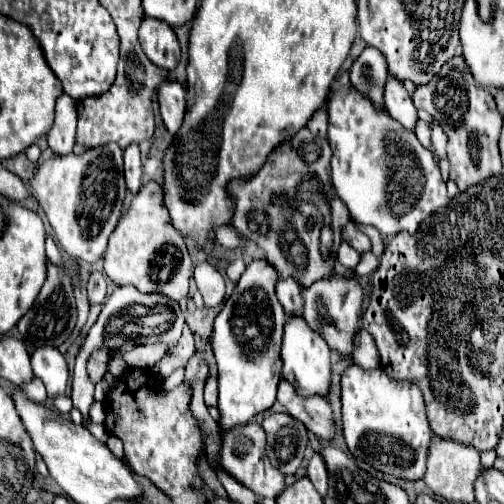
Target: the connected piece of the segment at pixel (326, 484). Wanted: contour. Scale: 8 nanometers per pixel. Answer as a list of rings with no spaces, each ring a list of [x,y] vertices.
[[[316,454],[310,458],[310,464],[308,464],[308,478],[312,478],[316,490],[326,498],[328,496],[328,488],[330,488],[330,472],[328,472],[328,466],[322,458],[322,454]]]

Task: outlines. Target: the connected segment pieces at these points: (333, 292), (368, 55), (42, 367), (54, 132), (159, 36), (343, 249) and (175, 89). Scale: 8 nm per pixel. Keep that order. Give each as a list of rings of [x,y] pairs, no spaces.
[[[332,274],[328,278],[314,282],[308,288],[302,288],[300,294],[304,298],[304,314],[302,314],[304,320],[324,336],[330,350],[338,350],[340,354],[350,354],[354,334],[360,328],[360,314],[364,302],[364,292],[356,274],[352,278],[346,278],[342,274]]]
[[[366,46],[364,52],[352,64],[350,78],[358,90],[364,90],[364,94],[368,94],[372,102],[378,102],[378,108],[384,108],[382,92],[384,92],[384,82],[388,78],[388,70],[380,50]]]
[[[34,350],[32,368],[34,368],[34,374],[44,382],[48,390],[48,400],[54,400],[60,394],[66,394],[70,372],[64,356],[58,350]]]
[[[64,94],[56,102],[56,120],[48,132],[48,148],[58,154],[70,154],[74,148],[74,134],[76,134],[76,100]]]
[[[144,18],[140,26],[140,44],[144,54],[156,66],[174,70],[180,64],[180,42],[166,22],[160,22],[158,18]]]
[[[342,242],[340,244],[340,250],[338,250],[338,262],[346,268],[354,268],[360,260],[360,254],[348,244],[348,242]]]
[[[168,82],[160,86],[158,102],[160,102],[162,120],[168,132],[176,136],[180,130],[180,124],[184,122],[184,114],[186,114],[186,96],[184,96],[182,86],[178,82]]]

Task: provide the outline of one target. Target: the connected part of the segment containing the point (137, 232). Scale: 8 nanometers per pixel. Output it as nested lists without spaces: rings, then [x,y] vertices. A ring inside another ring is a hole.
[[[148,182],[132,200],[126,214],[120,218],[104,254],[104,270],[118,286],[134,286],[140,292],[160,292],[180,302],[188,298],[192,280],[192,260],[184,236],[172,226],[164,204],[164,186]]]

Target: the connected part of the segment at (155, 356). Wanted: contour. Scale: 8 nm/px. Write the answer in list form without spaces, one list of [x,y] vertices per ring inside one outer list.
[[[138,344],[132,352],[128,352],[126,360],[134,368],[152,368],[162,358],[162,348]]]

